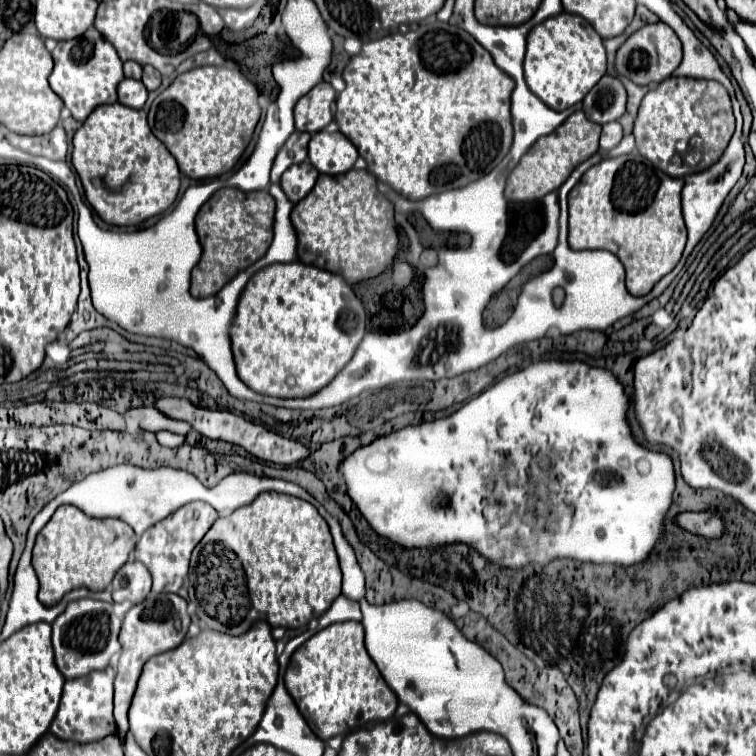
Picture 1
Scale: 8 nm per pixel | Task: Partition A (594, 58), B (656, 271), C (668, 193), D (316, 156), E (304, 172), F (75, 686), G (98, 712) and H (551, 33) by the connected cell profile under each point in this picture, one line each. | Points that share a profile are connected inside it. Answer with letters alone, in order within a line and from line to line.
A H
B C
D
E
F G

